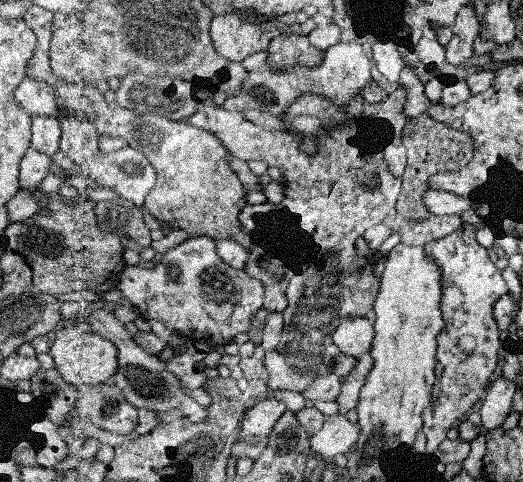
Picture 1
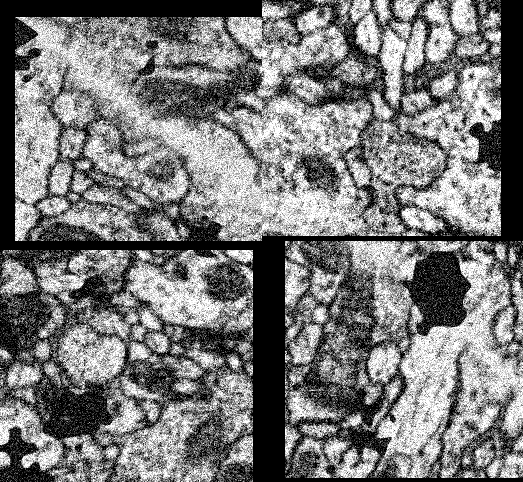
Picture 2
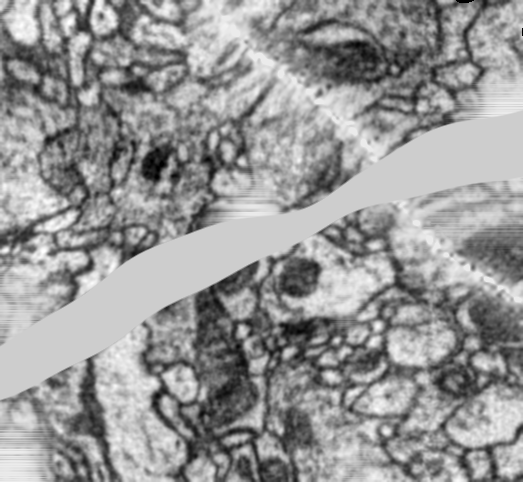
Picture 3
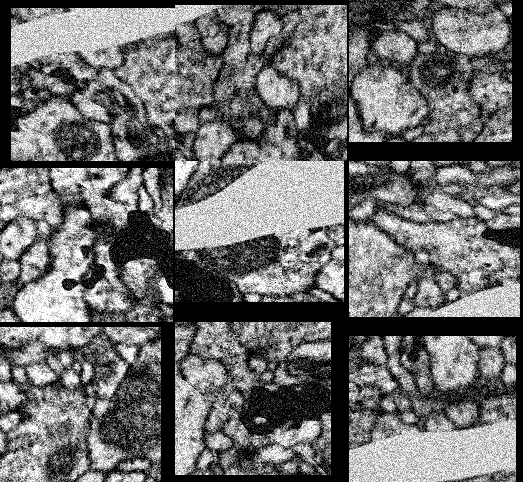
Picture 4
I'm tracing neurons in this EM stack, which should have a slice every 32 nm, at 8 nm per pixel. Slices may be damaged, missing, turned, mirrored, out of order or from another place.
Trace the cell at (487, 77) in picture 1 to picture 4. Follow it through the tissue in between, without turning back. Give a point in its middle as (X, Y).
(464, 414)

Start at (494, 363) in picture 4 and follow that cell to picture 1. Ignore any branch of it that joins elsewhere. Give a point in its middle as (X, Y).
(514, 52)

